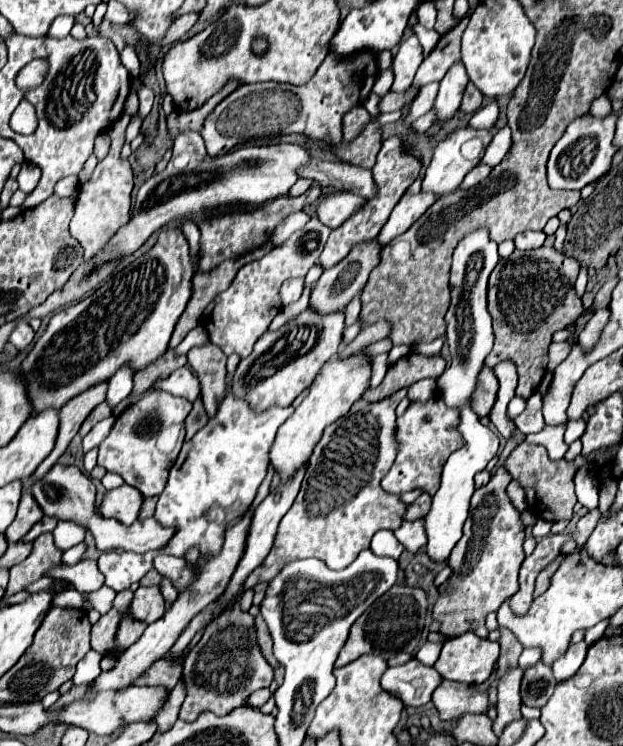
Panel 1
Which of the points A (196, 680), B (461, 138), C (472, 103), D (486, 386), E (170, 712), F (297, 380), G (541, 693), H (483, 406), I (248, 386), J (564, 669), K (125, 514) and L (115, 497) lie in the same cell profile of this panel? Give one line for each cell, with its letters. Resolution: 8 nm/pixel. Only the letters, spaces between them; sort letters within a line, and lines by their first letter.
A
B
C
D H
E
F I
G
J
K L

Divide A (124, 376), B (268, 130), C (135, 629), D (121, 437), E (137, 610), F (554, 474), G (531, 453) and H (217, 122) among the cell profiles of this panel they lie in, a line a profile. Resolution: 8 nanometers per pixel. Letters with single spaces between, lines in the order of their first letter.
A
B H
C
D
E
F G

